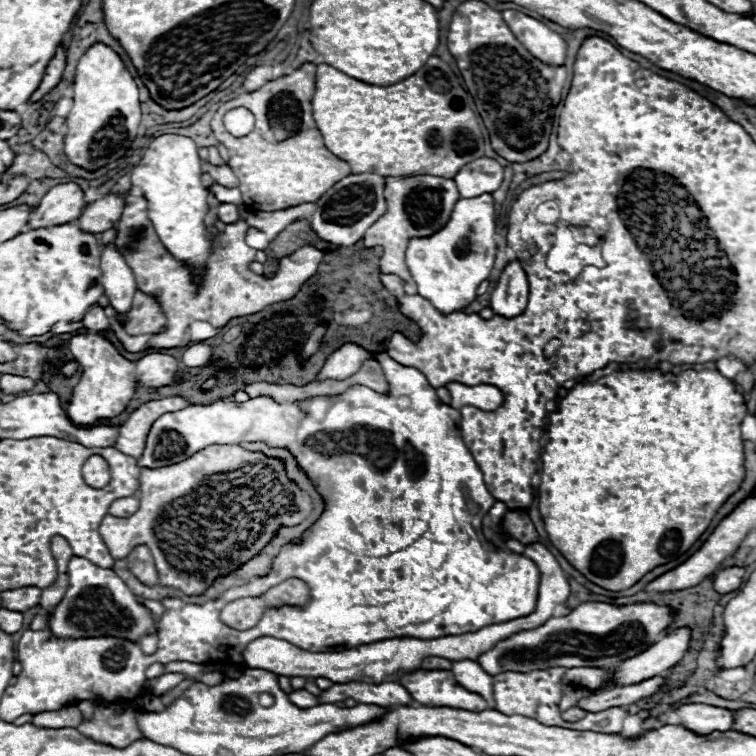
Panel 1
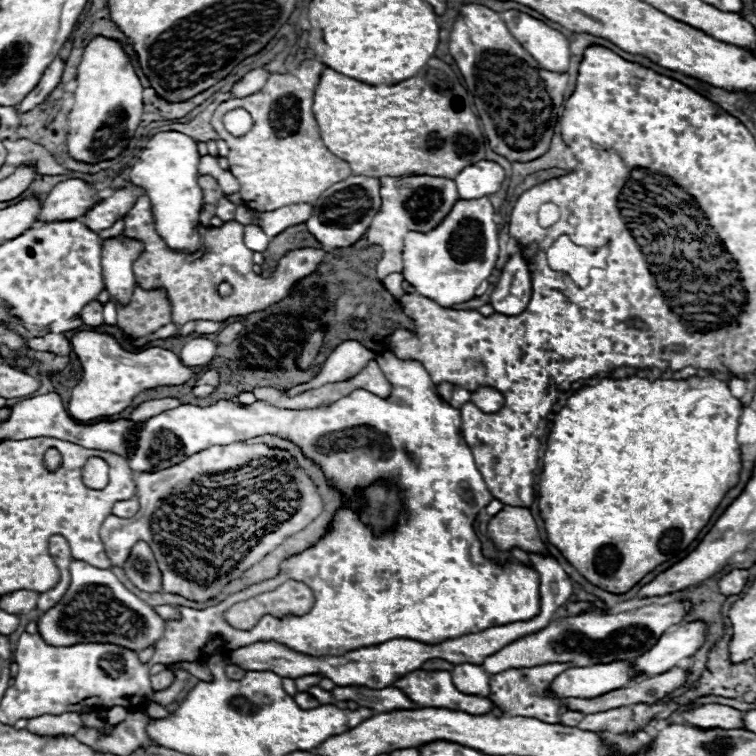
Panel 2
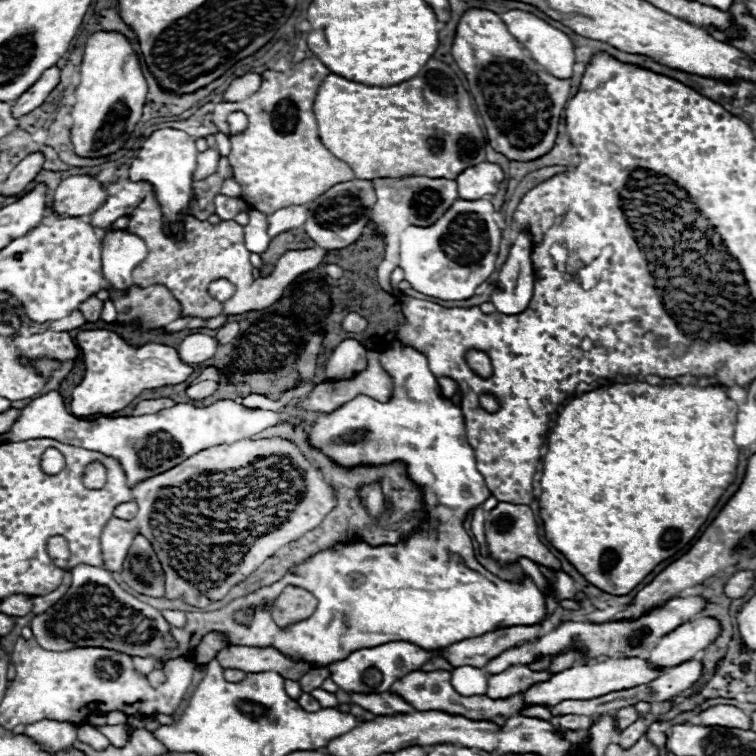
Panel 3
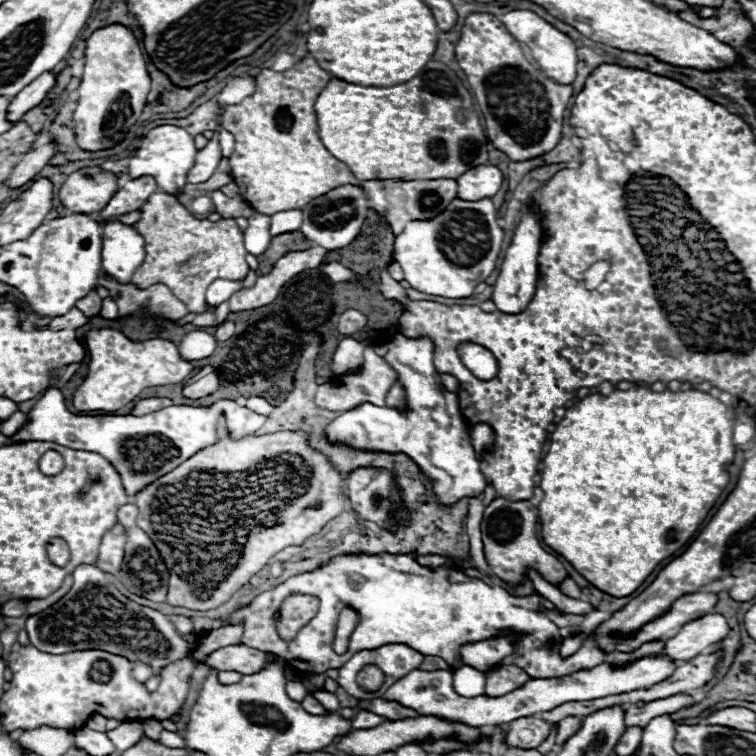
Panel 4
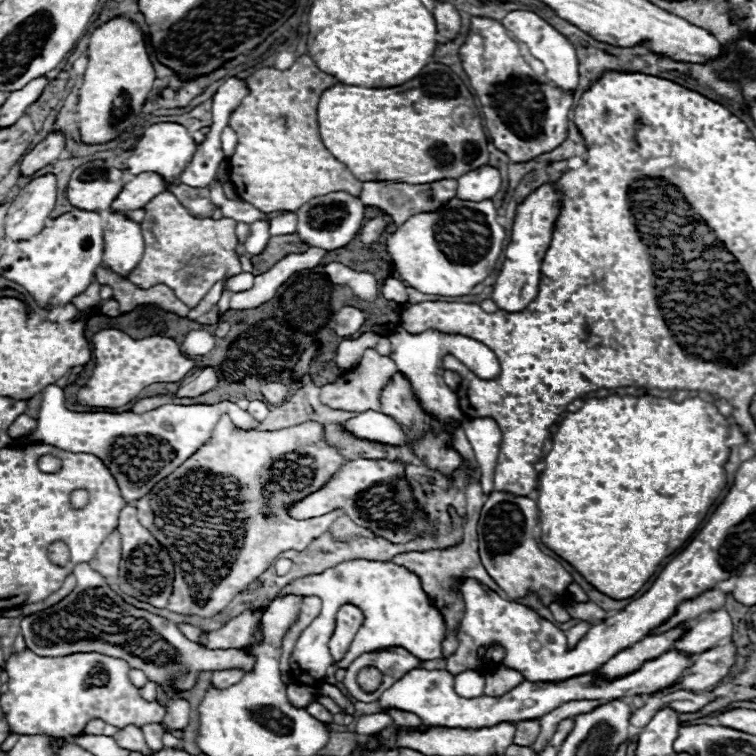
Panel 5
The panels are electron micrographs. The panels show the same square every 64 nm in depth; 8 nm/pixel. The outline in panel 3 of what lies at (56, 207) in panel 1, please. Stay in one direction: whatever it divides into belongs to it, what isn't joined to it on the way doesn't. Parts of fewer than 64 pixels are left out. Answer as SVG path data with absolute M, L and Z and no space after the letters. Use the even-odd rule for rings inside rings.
M76 174L66 178L54 190L54 210L58 214L84 216L98 210L106 198L108 194L104 182L100 182L96 176Z

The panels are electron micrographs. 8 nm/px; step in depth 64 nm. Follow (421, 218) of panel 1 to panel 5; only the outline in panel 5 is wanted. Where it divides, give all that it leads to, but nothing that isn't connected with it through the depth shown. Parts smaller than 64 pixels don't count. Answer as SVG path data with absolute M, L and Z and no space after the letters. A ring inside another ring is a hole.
M442 180L432 184L398 184L398 182L364 182L360 193L360 200L366 206L376 206L392 216L396 226L406 222L412 214L420 212L434 212L438 206L444 206L450 198L456 196L456 180ZM386 278L384 284L380 286L380 292L386 300L394 300L394 302L406 302L408 300L406 286L400 278Z

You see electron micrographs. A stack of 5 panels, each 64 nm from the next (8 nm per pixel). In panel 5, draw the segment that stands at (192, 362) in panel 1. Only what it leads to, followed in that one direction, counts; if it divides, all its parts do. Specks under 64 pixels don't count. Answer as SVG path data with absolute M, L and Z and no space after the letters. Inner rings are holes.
M192 330L186 334L184 342L180 344L182 352L188 356L197 356L194 358L196 366L199 368L212 367L204 364L204 354L214 348L214 336L206 330Z

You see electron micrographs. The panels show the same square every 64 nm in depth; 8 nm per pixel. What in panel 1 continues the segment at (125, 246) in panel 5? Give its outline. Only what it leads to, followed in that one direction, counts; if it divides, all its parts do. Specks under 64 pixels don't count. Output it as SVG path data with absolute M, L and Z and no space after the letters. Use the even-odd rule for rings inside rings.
M114 242L106 244L102 250L102 286L106 286L104 294L108 296L110 306L114 306L118 316L126 314L126 310L132 306L136 280Z

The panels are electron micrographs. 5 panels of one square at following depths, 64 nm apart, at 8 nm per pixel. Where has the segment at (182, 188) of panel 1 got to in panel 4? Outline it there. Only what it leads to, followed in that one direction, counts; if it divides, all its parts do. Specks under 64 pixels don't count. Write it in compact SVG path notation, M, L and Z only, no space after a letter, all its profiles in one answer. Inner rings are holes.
M164 124L164 126L156 126L152 128L140 148L136 150L134 158L130 158L130 170L128 174L132 178L140 178L140 176L154 176L158 186L168 192L168 194L174 194L178 190L184 188L186 184L186 174L188 170L194 166L194 158L196 158L196 146L194 146L194 138L180 126L172 126L172 124Z

